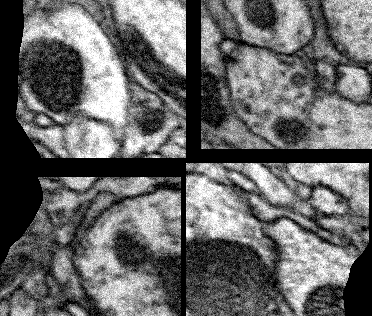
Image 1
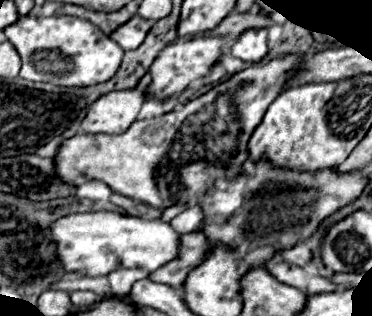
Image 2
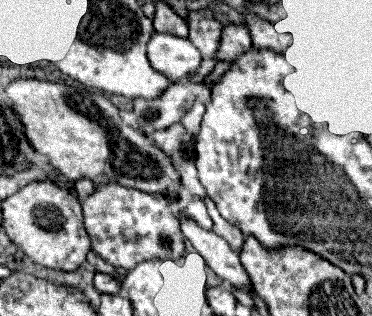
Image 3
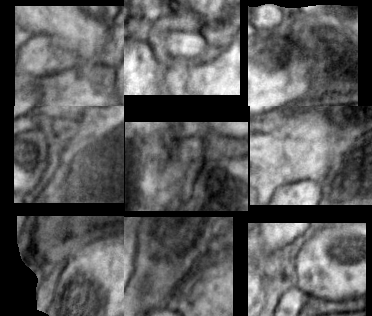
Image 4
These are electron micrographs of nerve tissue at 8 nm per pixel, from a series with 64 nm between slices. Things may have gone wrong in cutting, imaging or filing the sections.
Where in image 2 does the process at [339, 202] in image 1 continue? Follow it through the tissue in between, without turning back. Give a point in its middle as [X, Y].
[251, 46]

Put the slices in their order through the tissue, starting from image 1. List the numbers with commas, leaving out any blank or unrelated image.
1, 3, 4, 2

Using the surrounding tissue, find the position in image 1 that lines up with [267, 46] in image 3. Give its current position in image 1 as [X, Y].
[68, 259]

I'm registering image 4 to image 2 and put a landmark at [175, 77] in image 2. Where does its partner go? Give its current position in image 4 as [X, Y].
[227, 271]

